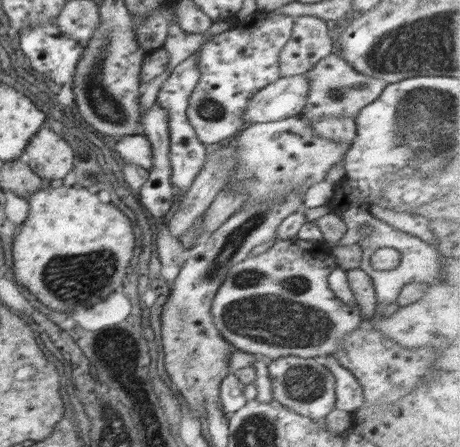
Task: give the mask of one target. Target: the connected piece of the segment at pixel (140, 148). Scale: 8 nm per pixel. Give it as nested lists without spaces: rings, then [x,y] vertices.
[[[145,134],[123,136],[120,141],[110,142],[124,164],[131,163],[148,171],[153,168],[153,147]]]

